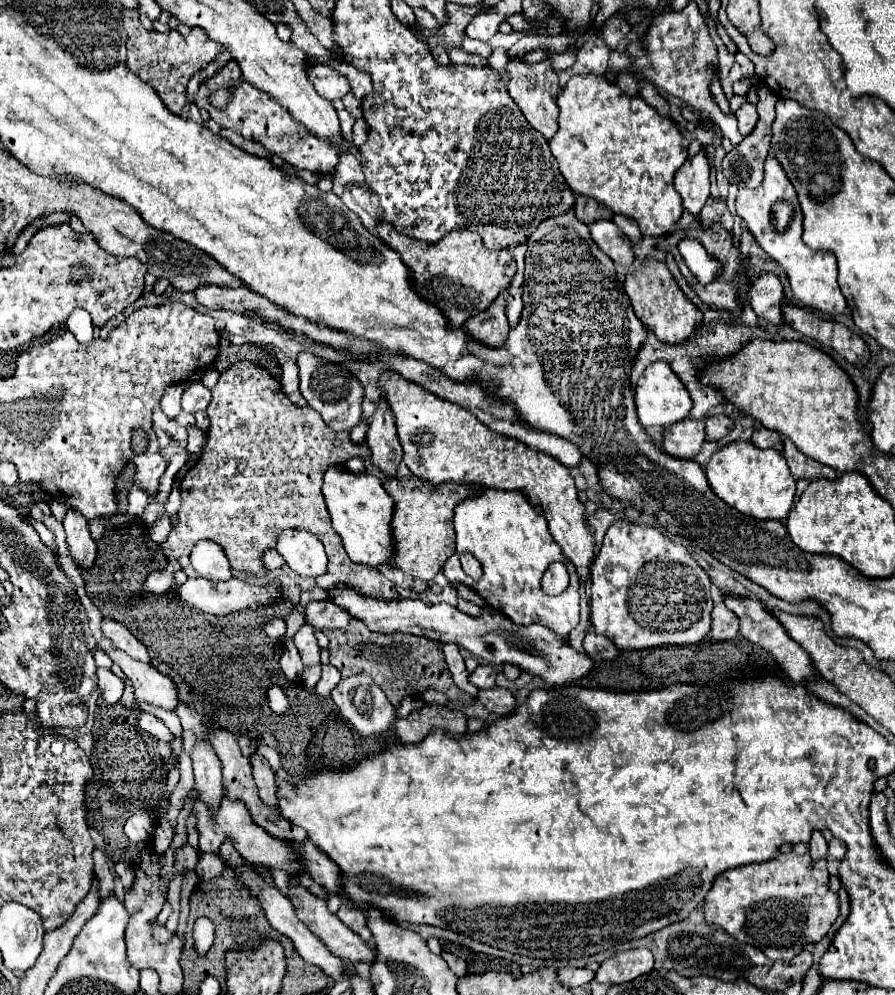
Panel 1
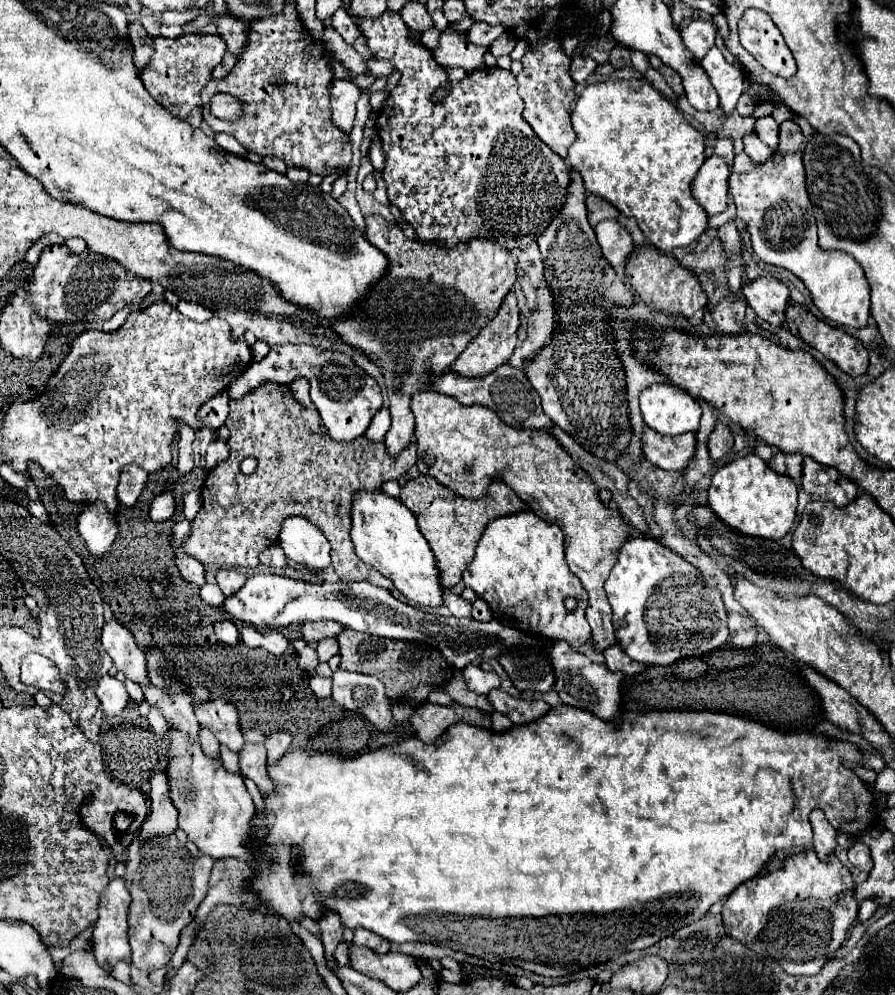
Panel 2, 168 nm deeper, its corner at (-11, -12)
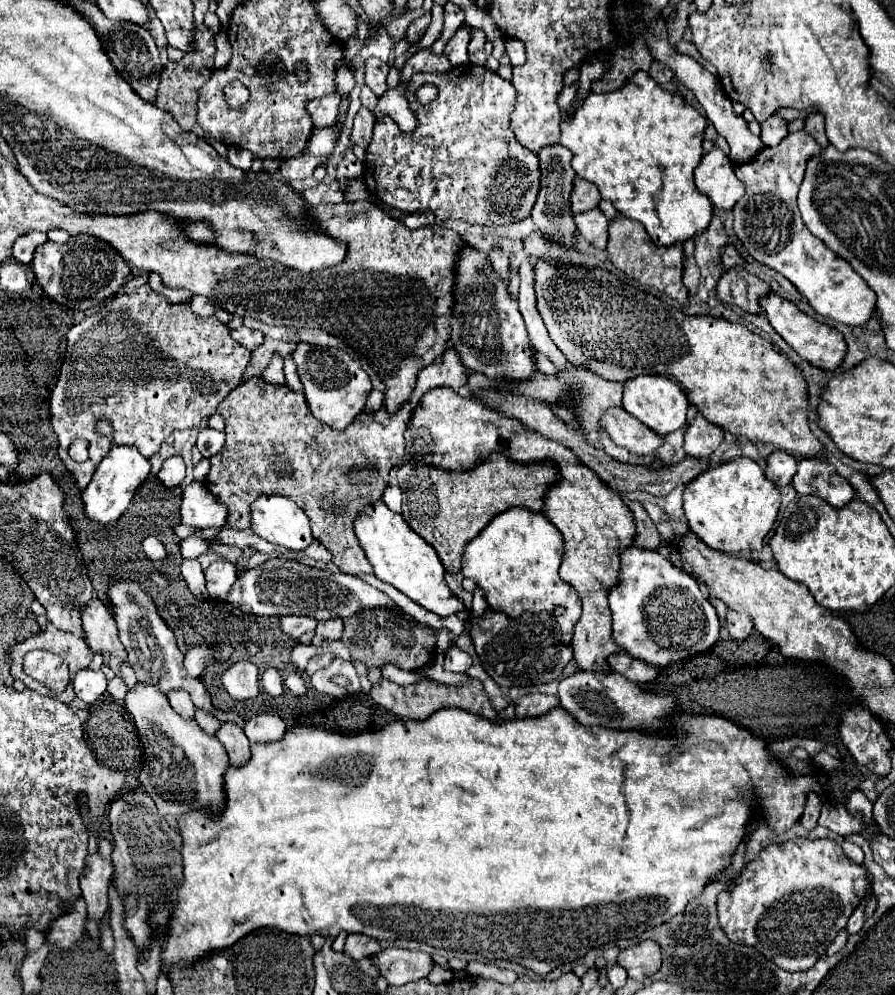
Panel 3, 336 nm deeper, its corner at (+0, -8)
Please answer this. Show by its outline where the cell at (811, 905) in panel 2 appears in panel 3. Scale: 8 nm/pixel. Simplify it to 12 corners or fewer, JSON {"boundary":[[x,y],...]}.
{"boundary":[[831,839],[765,847],[717,897],[727,937],[805,971],[869,893]]}

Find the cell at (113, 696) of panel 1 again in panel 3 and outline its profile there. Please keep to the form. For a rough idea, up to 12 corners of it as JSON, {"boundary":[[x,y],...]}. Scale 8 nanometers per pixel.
{"boundary":[[83,669],[75,675],[75,695],[95,703],[107,691],[103,671]]}

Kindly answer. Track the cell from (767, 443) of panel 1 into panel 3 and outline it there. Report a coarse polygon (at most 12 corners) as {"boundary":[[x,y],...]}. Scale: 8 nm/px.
{"boundary":[[785,451],[767,457],[765,475],[777,487],[791,483],[797,459]]}

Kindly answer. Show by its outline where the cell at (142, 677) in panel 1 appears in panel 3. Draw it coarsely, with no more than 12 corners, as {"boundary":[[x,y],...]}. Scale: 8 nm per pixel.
{"boundary":[[91,599],[81,617],[89,647],[127,661],[113,615]]}

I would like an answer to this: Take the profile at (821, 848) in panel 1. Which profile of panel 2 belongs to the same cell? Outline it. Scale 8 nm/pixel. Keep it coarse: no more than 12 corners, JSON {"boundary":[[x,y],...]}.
{"boundary":[[820,809],[810,813],[814,851],[826,859],[836,847],[836,831]]}

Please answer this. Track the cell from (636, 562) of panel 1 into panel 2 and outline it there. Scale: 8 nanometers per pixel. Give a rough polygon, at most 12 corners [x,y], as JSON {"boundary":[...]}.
{"boundary":[[630,537],[606,585],[620,647],[672,665],[722,647],[702,573]]}

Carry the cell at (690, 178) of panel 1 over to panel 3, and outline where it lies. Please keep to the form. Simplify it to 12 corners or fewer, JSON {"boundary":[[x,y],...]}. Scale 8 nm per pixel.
{"boundary":[[721,149],[703,155],[695,187],[721,209],[745,193]]}

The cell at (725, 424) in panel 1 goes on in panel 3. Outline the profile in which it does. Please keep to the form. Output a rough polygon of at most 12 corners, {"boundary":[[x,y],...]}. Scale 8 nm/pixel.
{"boundary":[[697,413],[685,433],[685,453],[707,459],[723,429]]}

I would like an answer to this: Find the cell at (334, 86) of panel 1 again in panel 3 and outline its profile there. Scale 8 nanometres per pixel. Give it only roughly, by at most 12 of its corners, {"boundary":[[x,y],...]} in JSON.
{"boundary":[[337,93],[309,101],[315,127],[331,127],[339,115]]}

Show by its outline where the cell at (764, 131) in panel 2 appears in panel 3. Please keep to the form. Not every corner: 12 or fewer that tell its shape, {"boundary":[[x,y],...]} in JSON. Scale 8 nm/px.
{"boundary":[[779,115],[761,123],[765,147],[779,145],[787,135],[787,121]]}

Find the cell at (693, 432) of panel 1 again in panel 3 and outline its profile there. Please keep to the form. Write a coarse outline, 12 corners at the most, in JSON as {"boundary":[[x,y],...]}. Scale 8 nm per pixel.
{"boundary":[[621,407],[601,427],[619,447],[651,455],[665,437]]}

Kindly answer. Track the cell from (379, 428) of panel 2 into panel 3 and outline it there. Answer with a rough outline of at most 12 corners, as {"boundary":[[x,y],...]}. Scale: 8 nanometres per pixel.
{"boundary":[[371,391],[365,413],[375,413],[383,407],[383,393]]}

